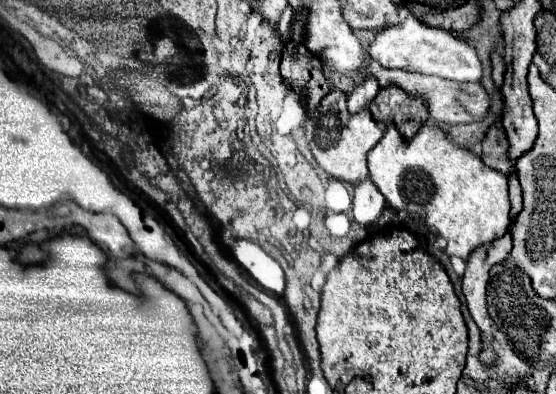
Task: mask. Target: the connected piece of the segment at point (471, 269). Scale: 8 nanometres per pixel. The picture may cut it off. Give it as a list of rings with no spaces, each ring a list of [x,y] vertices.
[[[506,235],[506,237],[500,237],[496,245],[488,245],[488,249],[476,249],[476,253],[472,253],[472,257],[466,263],[466,273],[462,277],[462,293],[466,297],[466,307],[482,335],[482,349],[478,359],[486,365],[496,363],[496,351],[492,347],[494,329],[488,315],[488,305],[486,305],[486,285],[490,277],[488,271],[492,265],[508,257],[510,247],[512,247],[512,239],[510,235]]]

